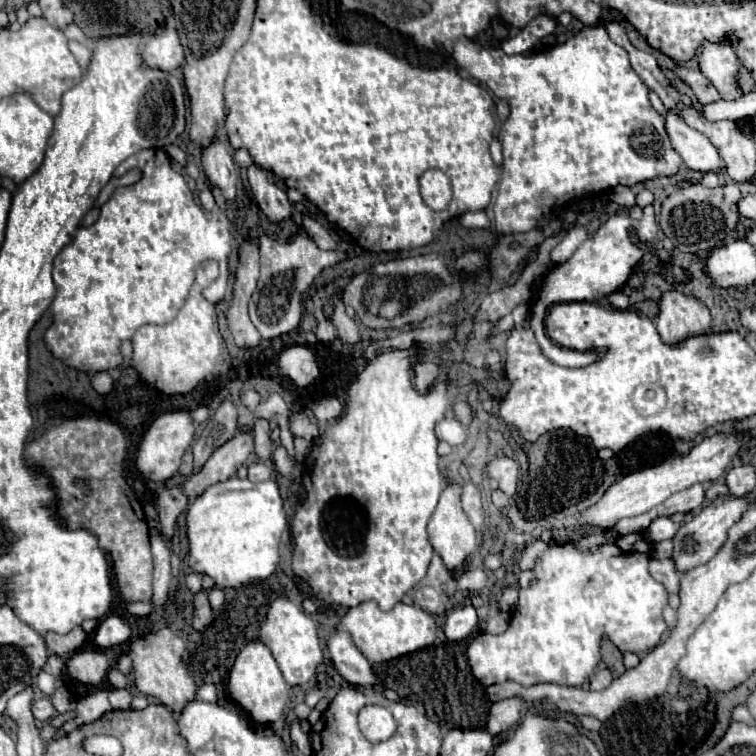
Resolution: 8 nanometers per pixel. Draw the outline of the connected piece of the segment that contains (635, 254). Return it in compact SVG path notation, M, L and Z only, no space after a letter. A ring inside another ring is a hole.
M653 206L643 208L641 220L633 220L629 214L615 214L607 220L607 224L603 228L597 230L595 236L585 240L567 262L553 266L539 280L535 302L529 312L529 324L531 324L531 330L535 332L535 338L543 350L543 354L549 360L553 360L559 366L581 368L581 366L599 359L600 355L593 350L584 352L567 350L567 348L555 344L549 336L545 336L545 330L543 330L545 312L549 310L549 306L559 304L559 302L583 302L583 300L593 302L593 300L603 300L603 298L611 296L613 292L621 290L627 284L633 266L641 260L641 256L645 252L651 252L651 248L657 242L657 236L659 236L659 224L655 220ZM631 230L637 234L637 242L631 240Z

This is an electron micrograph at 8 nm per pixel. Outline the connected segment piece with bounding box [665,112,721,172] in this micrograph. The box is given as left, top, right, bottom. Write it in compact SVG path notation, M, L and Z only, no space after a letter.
M667 112L665 116L665 126L671 138L673 148L677 154L683 158L683 162L697 172L715 172L721 166L721 156L701 132L689 128L677 112Z

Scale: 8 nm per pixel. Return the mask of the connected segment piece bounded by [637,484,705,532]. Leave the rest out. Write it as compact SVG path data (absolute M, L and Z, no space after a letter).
M693 484L693 486L689 486L687 490L675 492L671 498L667 498L667 500L661 502L657 508L653 508L649 514L645 514L645 516L641 516L641 518L637 520L637 522L639 522L637 532L641 532L641 526L643 526L643 530L645 530L647 522L653 522L657 516L687 514L687 512L697 510L703 502L705 502L705 490L703 490L701 484Z

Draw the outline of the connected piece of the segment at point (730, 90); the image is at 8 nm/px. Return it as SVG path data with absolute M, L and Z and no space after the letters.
M703 42L699 54L699 70L719 90L723 100L743 96L739 86L739 58L735 48L725 42Z

